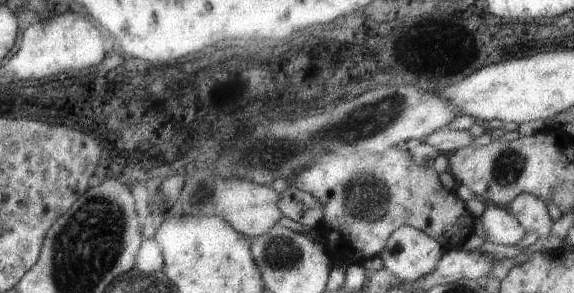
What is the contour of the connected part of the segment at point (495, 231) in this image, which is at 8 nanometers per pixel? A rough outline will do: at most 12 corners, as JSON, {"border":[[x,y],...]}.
{"border":[[488,204],[480,218],[486,241],[515,245],[526,233],[504,207]]}

